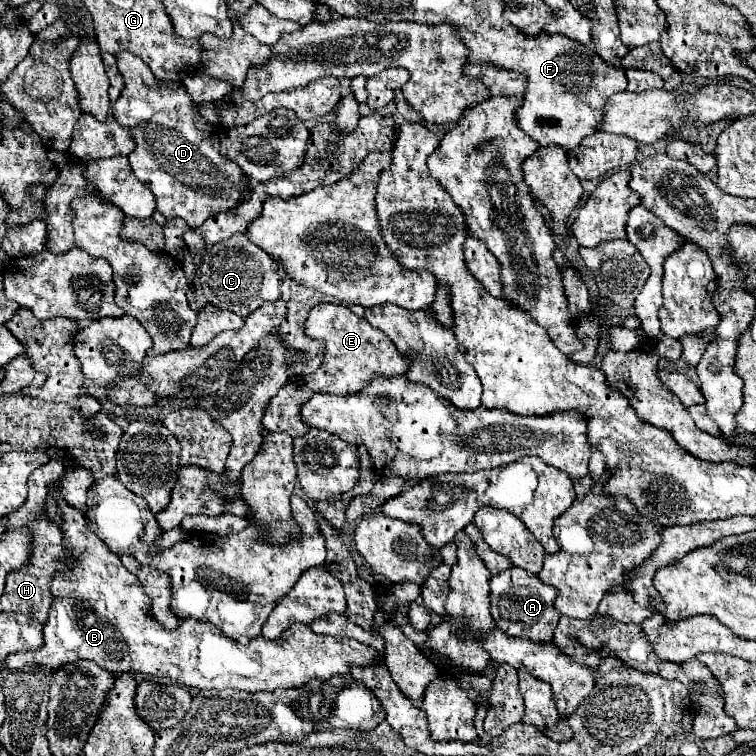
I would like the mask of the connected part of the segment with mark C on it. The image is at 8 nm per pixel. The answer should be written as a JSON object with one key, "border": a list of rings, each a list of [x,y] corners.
{"border":[[[244,234],[208,246],[200,264],[200,284],[210,304],[230,310],[238,316],[248,316],[266,300],[274,302],[280,298],[278,264],[268,252],[262,252],[262,248],[252,244]]]}

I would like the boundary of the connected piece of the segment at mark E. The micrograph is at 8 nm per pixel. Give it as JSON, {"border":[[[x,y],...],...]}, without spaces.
{"border":[[[318,304],[310,310],[308,320],[304,324],[306,336],[322,342],[324,346],[324,362],[322,366],[312,372],[300,376],[296,384],[292,380],[278,390],[278,394],[270,400],[266,414],[262,418],[262,426],[272,432],[288,432],[292,438],[306,434],[310,426],[304,424],[300,418],[302,404],[316,392],[330,392],[330,394],[352,394],[358,390],[364,390],[366,384],[376,376],[400,376],[406,374],[410,360],[402,356],[392,340],[378,328],[370,326],[370,322],[362,316],[356,316],[350,308],[342,304]]]}

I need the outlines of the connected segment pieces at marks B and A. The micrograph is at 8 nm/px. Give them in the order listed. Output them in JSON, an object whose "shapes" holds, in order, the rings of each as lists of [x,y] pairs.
{"shapes":[[[[62,478],[56,480],[56,482],[50,482],[46,488],[48,488],[48,494],[56,500],[56,504],[58,504],[58,508],[60,508],[60,516],[62,516],[60,530],[62,530],[62,538],[64,538],[64,552],[66,552],[66,556],[70,556],[72,560],[66,558],[64,564],[66,564],[68,568],[66,568],[66,570],[58,570],[58,572],[52,576],[52,580],[50,580],[52,606],[50,606],[48,622],[44,624],[44,646],[42,646],[38,652],[24,652],[24,654],[10,654],[10,656],[6,656],[6,668],[4,668],[4,670],[16,670],[16,668],[22,668],[22,666],[28,666],[28,664],[40,664],[40,666],[60,668],[60,666],[66,664],[66,662],[74,662],[74,660],[92,660],[92,662],[96,662],[100,668],[106,668],[108,672],[142,672],[142,674],[150,674],[150,676],[158,676],[158,678],[168,678],[168,680],[172,680],[172,684],[178,684],[178,686],[188,686],[188,688],[198,688],[198,690],[210,690],[210,688],[216,688],[216,690],[238,688],[238,690],[246,690],[246,692],[264,692],[264,690],[272,692],[272,690],[276,690],[276,688],[282,688],[282,690],[288,690],[288,688],[302,688],[302,686],[304,686],[306,682],[310,682],[312,678],[316,678],[316,680],[330,680],[330,678],[336,676],[336,674],[350,674],[350,670],[352,670],[354,666],[362,668],[362,666],[366,666],[366,664],[374,664],[374,660],[384,660],[384,654],[382,654],[382,652],[378,652],[378,650],[374,650],[374,648],[370,648],[370,646],[366,646],[366,644],[360,644],[358,640],[336,638],[336,636],[318,636],[316,632],[312,632],[312,628],[310,628],[308,624],[300,624],[300,622],[298,622],[298,624],[292,624],[292,626],[282,634],[280,640],[268,642],[268,640],[264,640],[262,636],[258,636],[256,640],[252,640],[252,642],[246,644],[246,646],[244,646],[244,644],[238,644],[238,642],[234,642],[234,640],[230,640],[230,638],[226,638],[216,626],[206,624],[206,622],[198,622],[198,620],[190,620],[190,618],[180,620],[180,624],[178,624],[176,630],[166,630],[166,628],[162,628],[158,622],[150,620],[150,598],[144,594],[140,580],[138,580],[132,572],[128,572],[128,570],[122,566],[118,554],[110,552],[110,550],[106,548],[106,544],[102,544],[102,540],[98,540],[98,536],[94,536],[94,534],[86,528],[84,514],[78,512],[74,506],[66,504],[62,492],[58,492],[58,484],[60,484],[60,482],[62,482]]],[[[508,568],[490,580],[490,612],[496,626],[508,636],[528,638],[534,642],[550,642],[560,620],[560,614],[554,608],[554,598],[554,586],[540,582],[532,572],[522,572],[522,568]]]]}

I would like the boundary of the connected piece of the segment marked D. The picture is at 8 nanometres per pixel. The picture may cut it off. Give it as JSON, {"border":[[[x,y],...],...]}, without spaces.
{"border":[[[118,52],[116,60],[118,60],[118,68],[120,68],[124,80],[126,80],[124,82],[126,86],[124,86],[122,96],[112,106],[112,116],[118,120],[118,124],[130,128],[130,132],[134,136],[136,148],[130,152],[128,160],[130,160],[130,166],[132,166],[132,172],[136,174],[136,178],[154,192],[156,204],[158,204],[156,210],[166,218],[176,218],[176,216],[184,218],[192,228],[196,228],[206,218],[240,204],[244,200],[242,184],[246,182],[246,176],[242,174],[238,164],[220,156],[218,128],[214,128],[210,122],[206,122],[196,112],[194,100],[190,98],[186,88],[180,82],[158,80],[150,72],[150,68],[146,68],[146,64],[138,56],[132,56],[130,52]]]}

